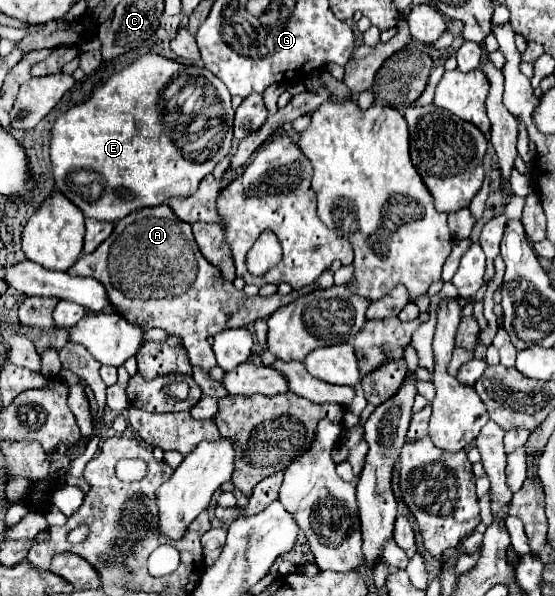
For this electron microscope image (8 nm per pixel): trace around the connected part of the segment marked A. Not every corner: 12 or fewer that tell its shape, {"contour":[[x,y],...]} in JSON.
{"contour":[[166,204],[118,220],[68,274],[126,320],[182,338],[250,326],[318,286],[248,298]]}

